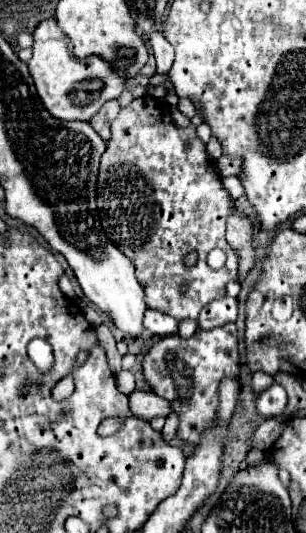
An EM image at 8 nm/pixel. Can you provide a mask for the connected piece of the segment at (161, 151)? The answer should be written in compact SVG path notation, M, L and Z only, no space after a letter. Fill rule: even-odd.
M137 98L127 108L121 108L119 116L111 124L111 140L101 156L99 182L97 182L97 206L107 238L129 256L137 270L137 280L145 290L145 302L149 308L157 308L175 320L197 318L197 314L211 300L225 296L229 280L237 280L237 254L225 240L225 220L231 210L231 198L221 184L221 178L205 152L205 144L197 138L195 128L179 128L169 116L169 106L155 98ZM213 248L221 248L227 254L223 270L207 266L207 254ZM197 250L199 262L195 268L185 268L183 256ZM187 284L187 294L179 294L179 288Z

